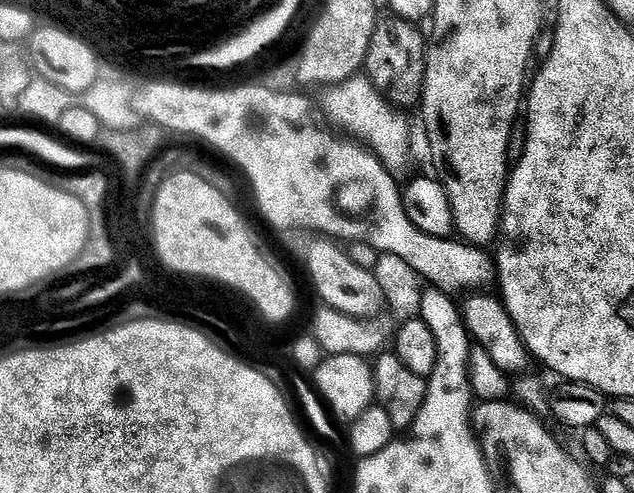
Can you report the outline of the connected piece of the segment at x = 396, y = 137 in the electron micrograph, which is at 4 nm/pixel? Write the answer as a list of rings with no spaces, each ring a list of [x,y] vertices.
[[[354,76],[339,85],[332,85],[323,98],[327,114],[343,130],[352,134],[352,139],[366,144],[388,168],[403,166],[411,154],[411,126],[402,109],[396,108],[376,90],[366,77]]]

